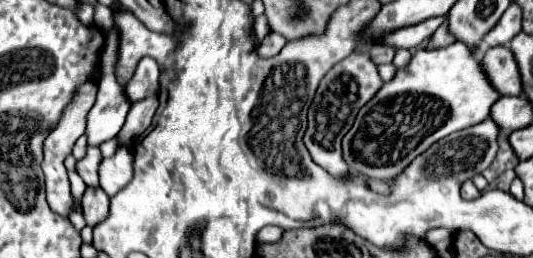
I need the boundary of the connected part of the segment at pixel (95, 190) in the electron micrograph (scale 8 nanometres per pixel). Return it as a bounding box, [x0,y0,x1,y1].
[82,187,108,227]

